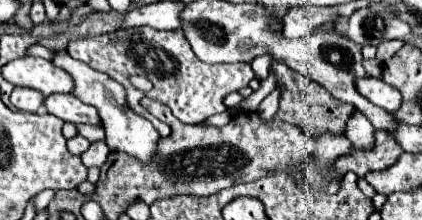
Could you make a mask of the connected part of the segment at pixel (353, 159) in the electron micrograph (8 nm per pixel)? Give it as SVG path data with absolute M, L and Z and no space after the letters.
M375 129L373 149L353 149L349 157L339 157L333 167L337 169L339 177L343 177L347 171L355 171L359 177L363 177L367 171L381 171L391 167L401 153L403 149L401 145L397 145L391 133L385 133L385 129Z

